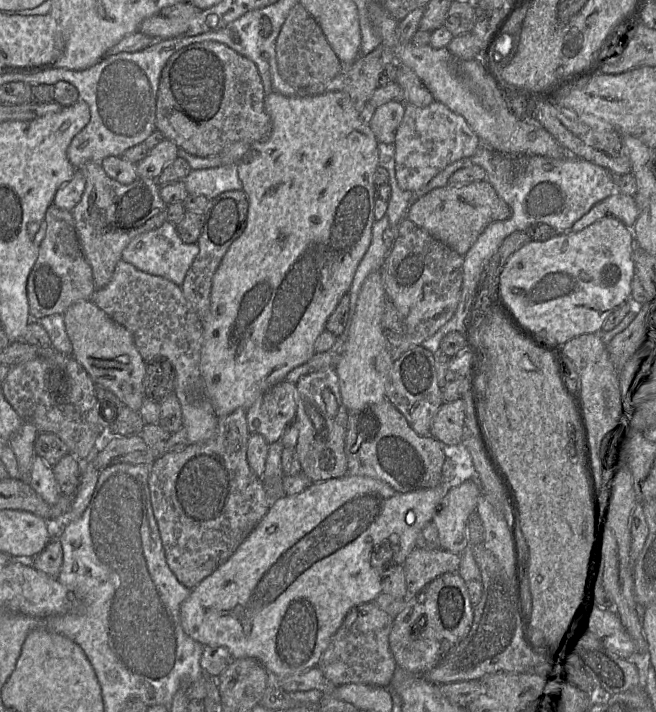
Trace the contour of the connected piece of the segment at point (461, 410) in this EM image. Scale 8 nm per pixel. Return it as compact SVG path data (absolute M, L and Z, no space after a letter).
M457 399L443 402L436 412L430 434L444 446L455 446L462 442L465 430L465 402Z

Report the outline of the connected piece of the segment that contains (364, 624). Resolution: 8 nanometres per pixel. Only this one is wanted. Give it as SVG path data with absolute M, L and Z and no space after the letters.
M374 601L353 607L317 664L326 679L334 686L359 683L388 688L396 669L389 647L393 619Z

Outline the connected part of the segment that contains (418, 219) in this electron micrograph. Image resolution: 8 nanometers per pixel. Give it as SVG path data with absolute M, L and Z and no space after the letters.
M487 180L463 186L446 185L417 199L408 209L408 219L436 240L464 256L487 226L510 216L510 208Z

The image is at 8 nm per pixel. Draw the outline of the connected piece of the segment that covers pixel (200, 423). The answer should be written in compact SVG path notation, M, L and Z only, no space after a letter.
M120 259L110 282L95 290L90 301L116 323L129 330L145 363L164 357L174 368L174 393L182 409L183 427L189 444L206 441L216 432L218 417L200 371L203 328L181 287L160 276L148 274Z

